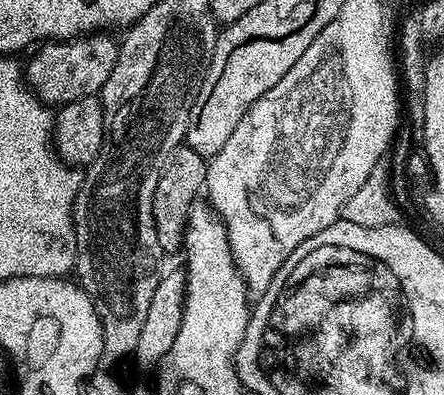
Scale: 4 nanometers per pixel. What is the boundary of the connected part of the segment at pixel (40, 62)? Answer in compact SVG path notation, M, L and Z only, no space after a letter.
M89 33L80 35L77 39L58 39L41 42L39 44L40 51L33 50L31 52L31 55L33 54L32 60L26 63L26 66L23 68L28 88L43 103L47 103L53 109L65 107L70 101L78 101L82 97L99 96L102 85L106 85L106 81L118 61L118 53L120 52L119 42L115 38L112 40L108 35L111 34Z

